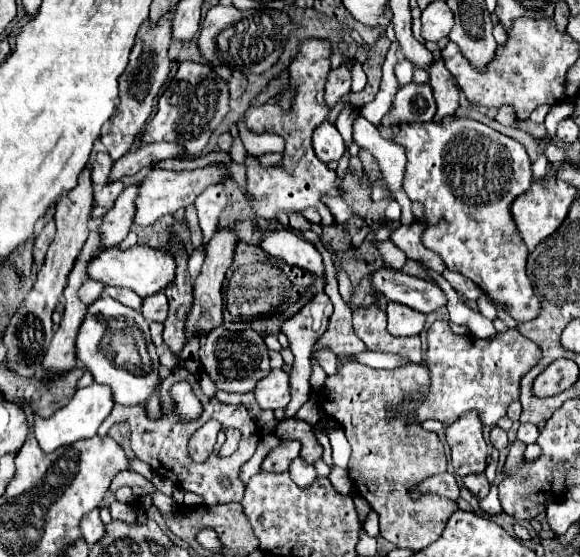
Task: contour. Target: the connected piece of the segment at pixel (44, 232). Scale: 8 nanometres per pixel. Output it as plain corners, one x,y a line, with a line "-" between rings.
49,221
49,223
45,223
45,227
41,229
41,233
39,233
39,237
35,239
35,245
33,245
33,259
35,259
37,265
43,265
45,253
47,253
47,249
49,249
53,237
55,237
55,223

